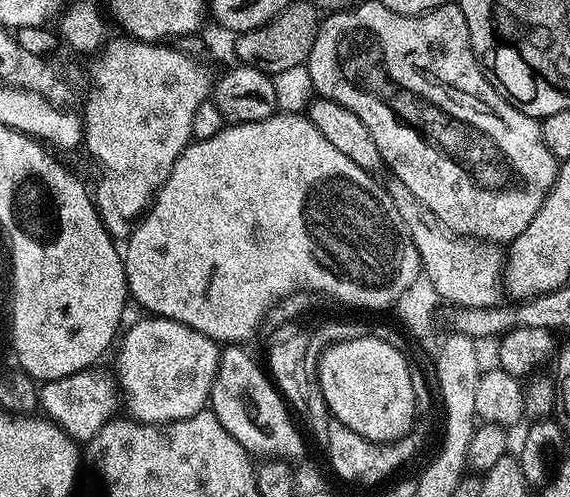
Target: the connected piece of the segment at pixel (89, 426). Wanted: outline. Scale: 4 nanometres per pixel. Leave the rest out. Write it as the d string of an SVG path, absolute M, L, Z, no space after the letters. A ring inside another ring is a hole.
M87 369L66 378L45 380L39 388L41 412L78 443L88 443L94 439L95 433L113 418L116 403L118 407L115 384L96 372L97 370Z

